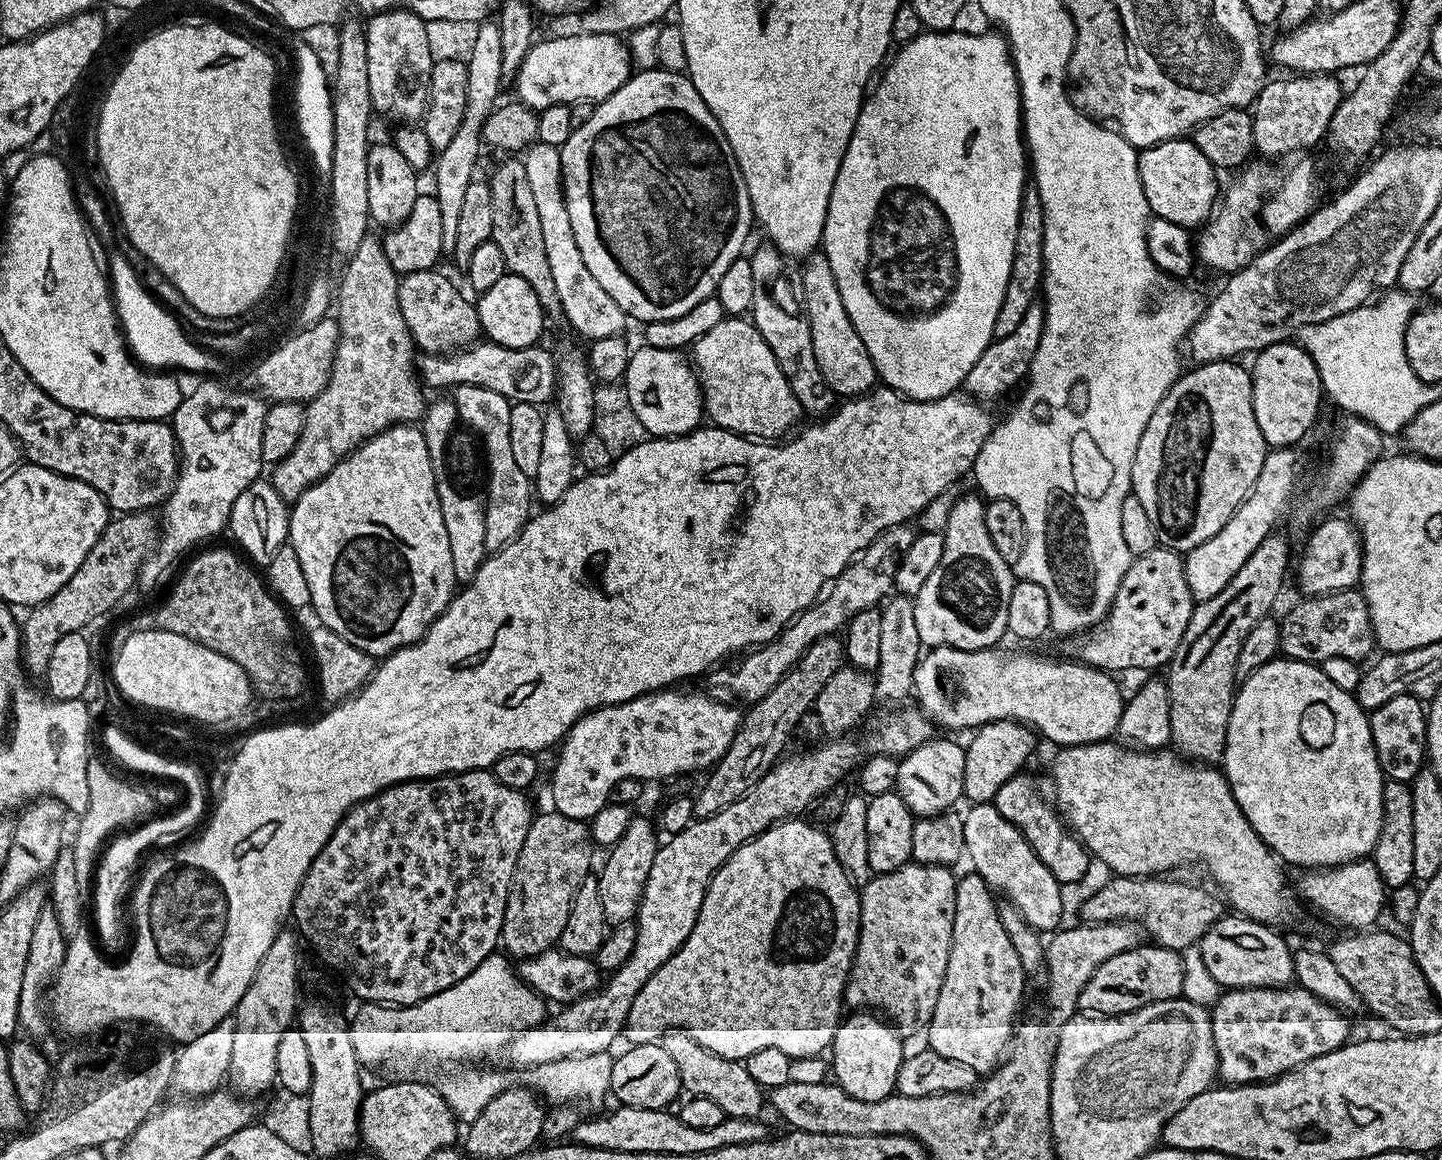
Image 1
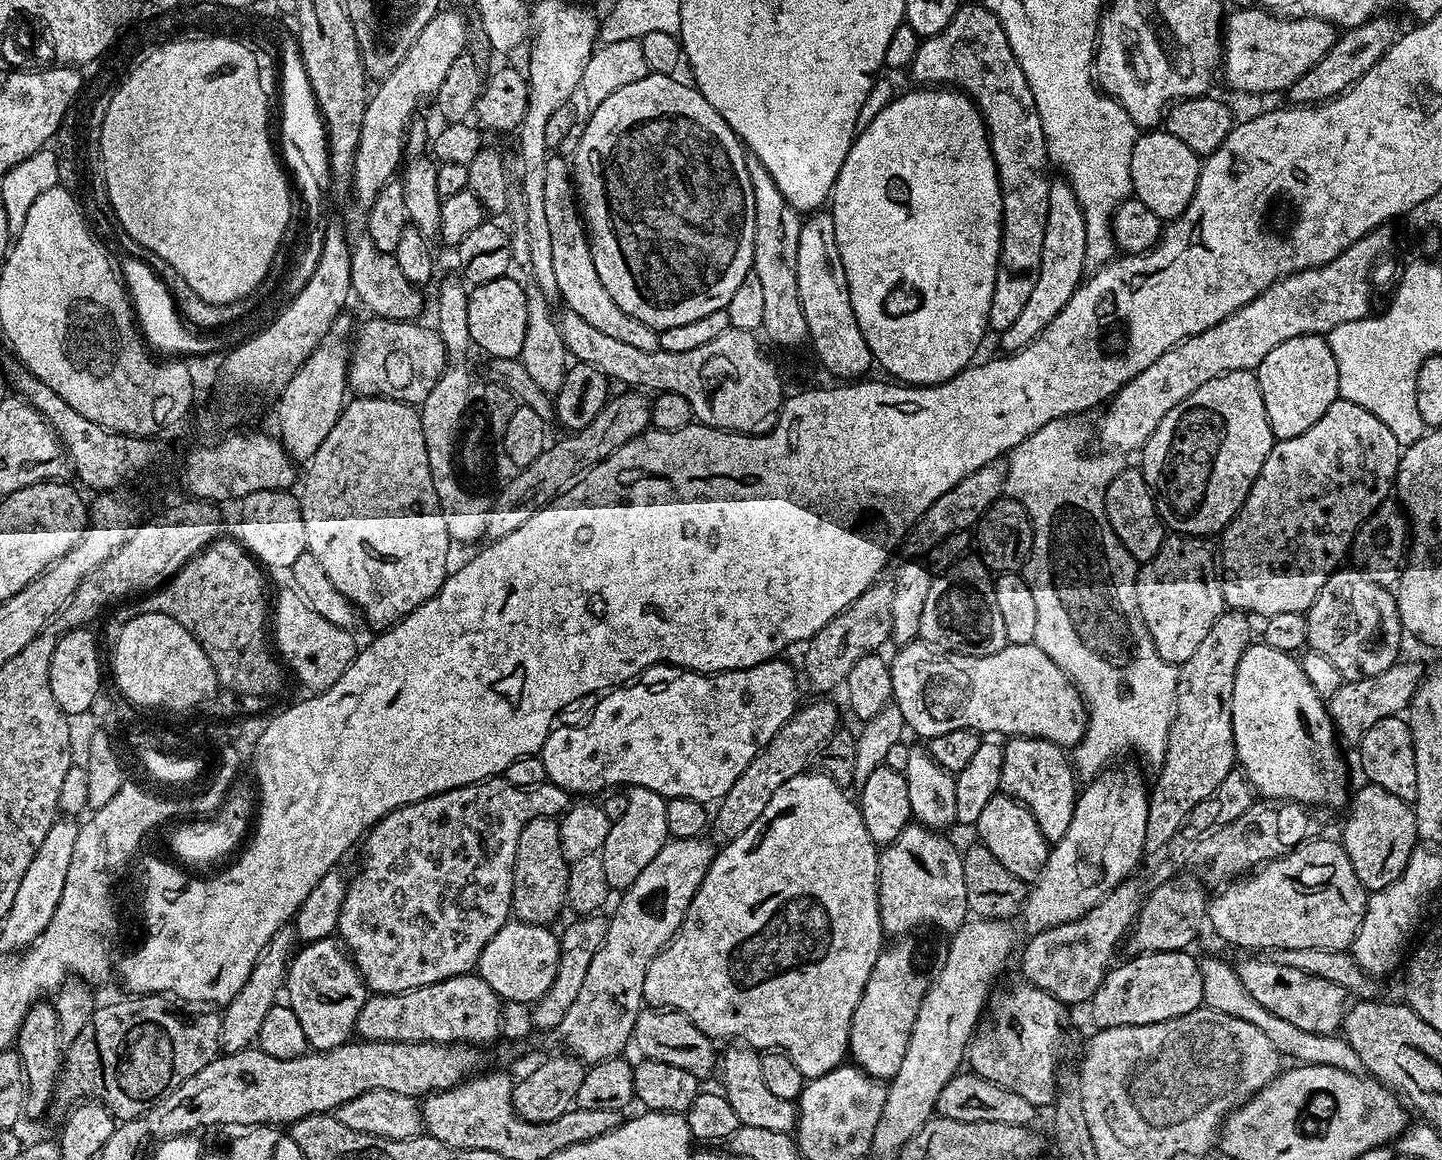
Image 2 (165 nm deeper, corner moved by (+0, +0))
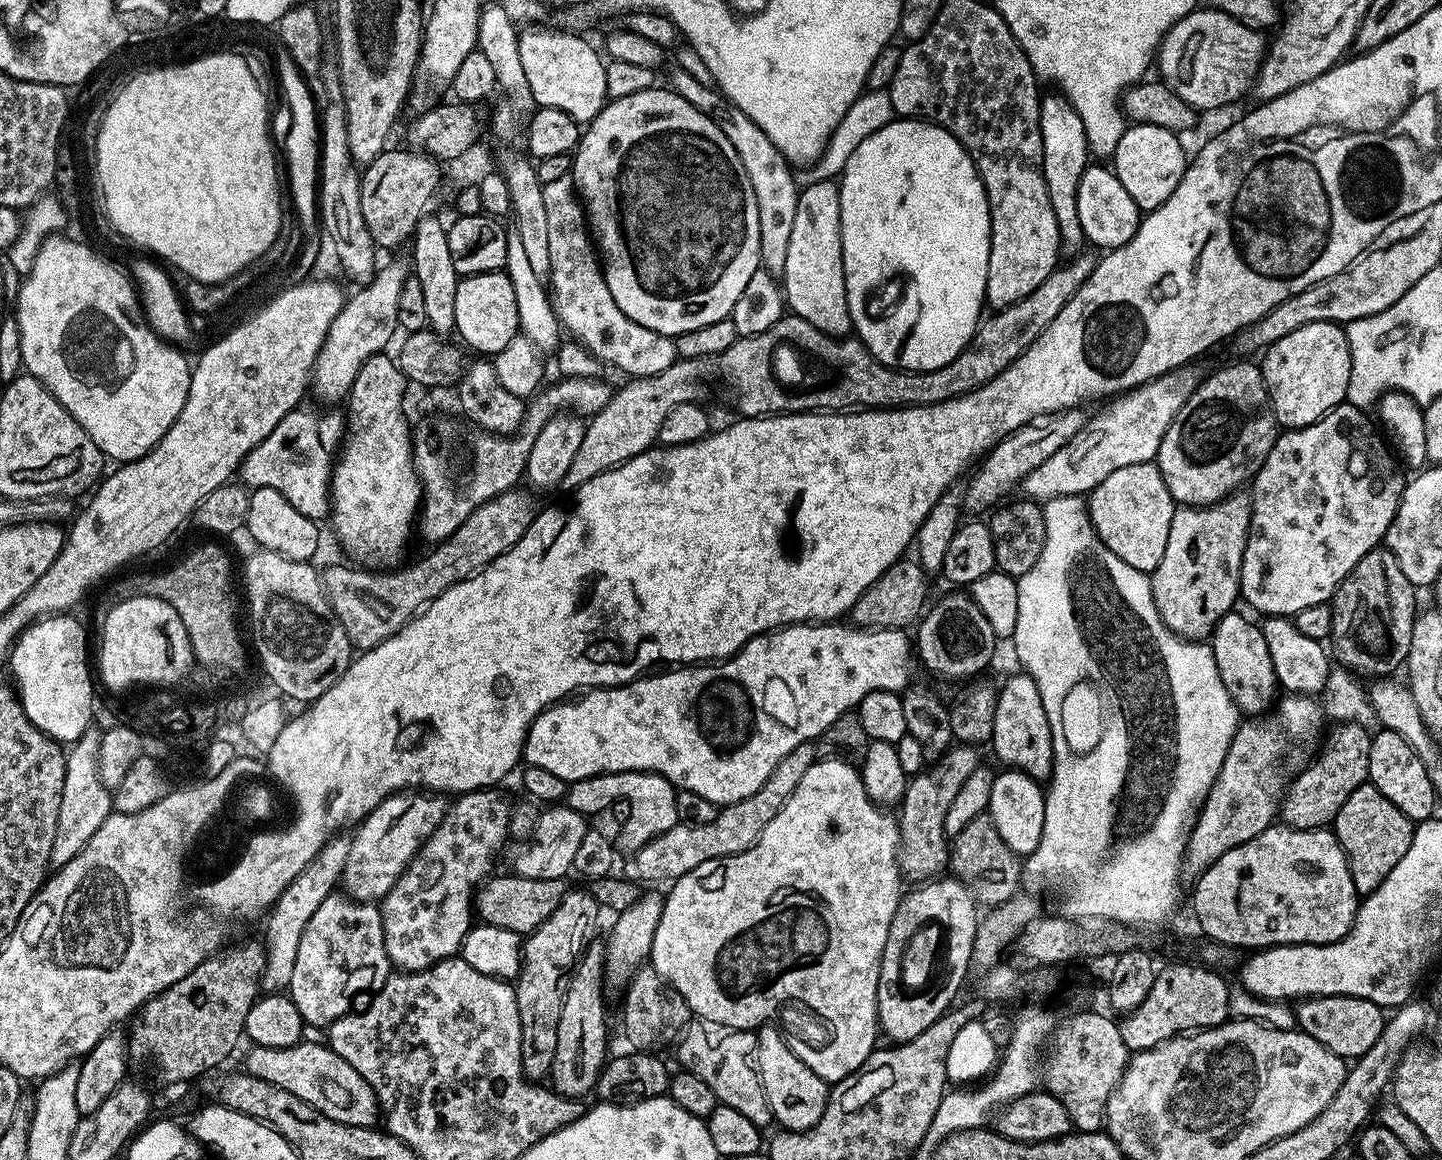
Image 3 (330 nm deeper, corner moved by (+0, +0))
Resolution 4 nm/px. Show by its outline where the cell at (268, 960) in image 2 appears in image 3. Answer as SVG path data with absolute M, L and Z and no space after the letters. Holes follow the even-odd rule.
M337 834L328 840L326 846L318 850L310 866L306 866L306 870L302 870L302 874L298 874L286 890L282 890L267 913L268 929L262 935L264 970L260 973L260 986L265 993L280 994L287 989L290 977L294 975L294 957L298 954L298 942L302 942L302 930L306 930L306 922L314 918L314 910L318 910L318 906L322 906L322 902L337 891L351 845L352 838L348 834Z

